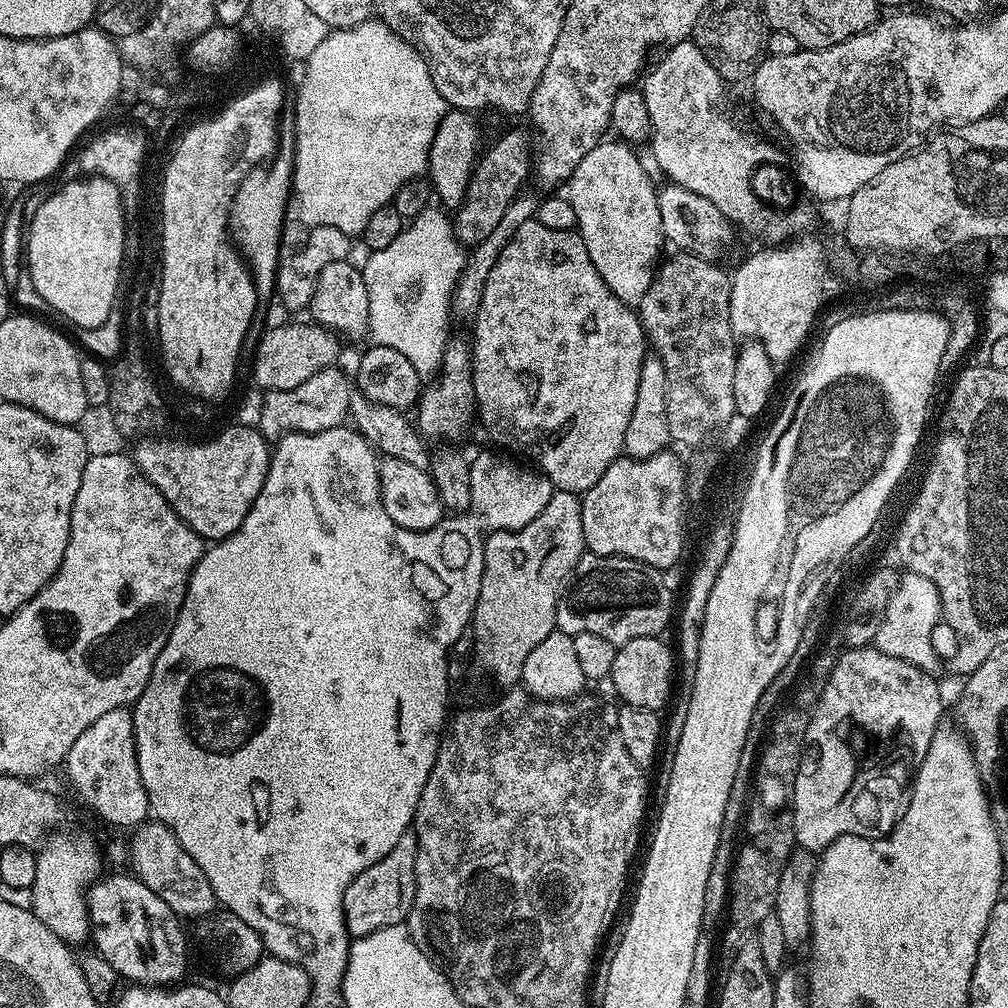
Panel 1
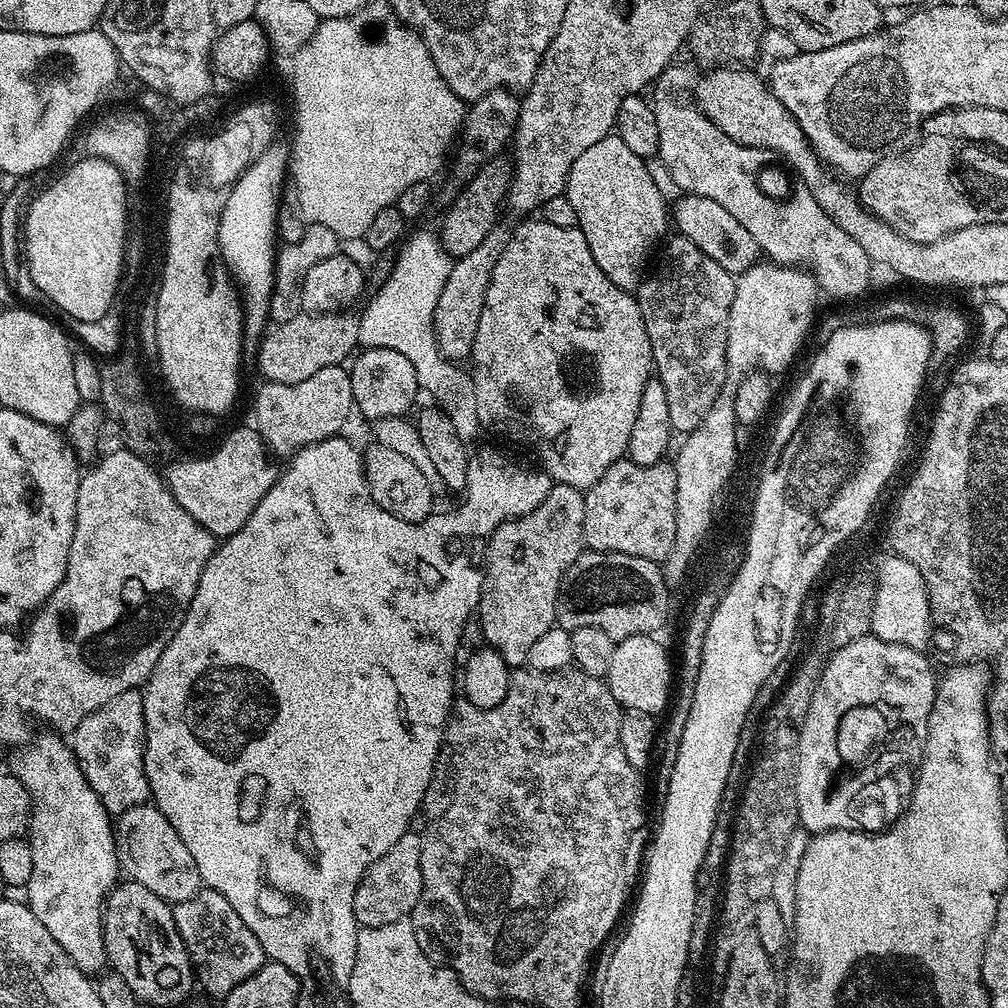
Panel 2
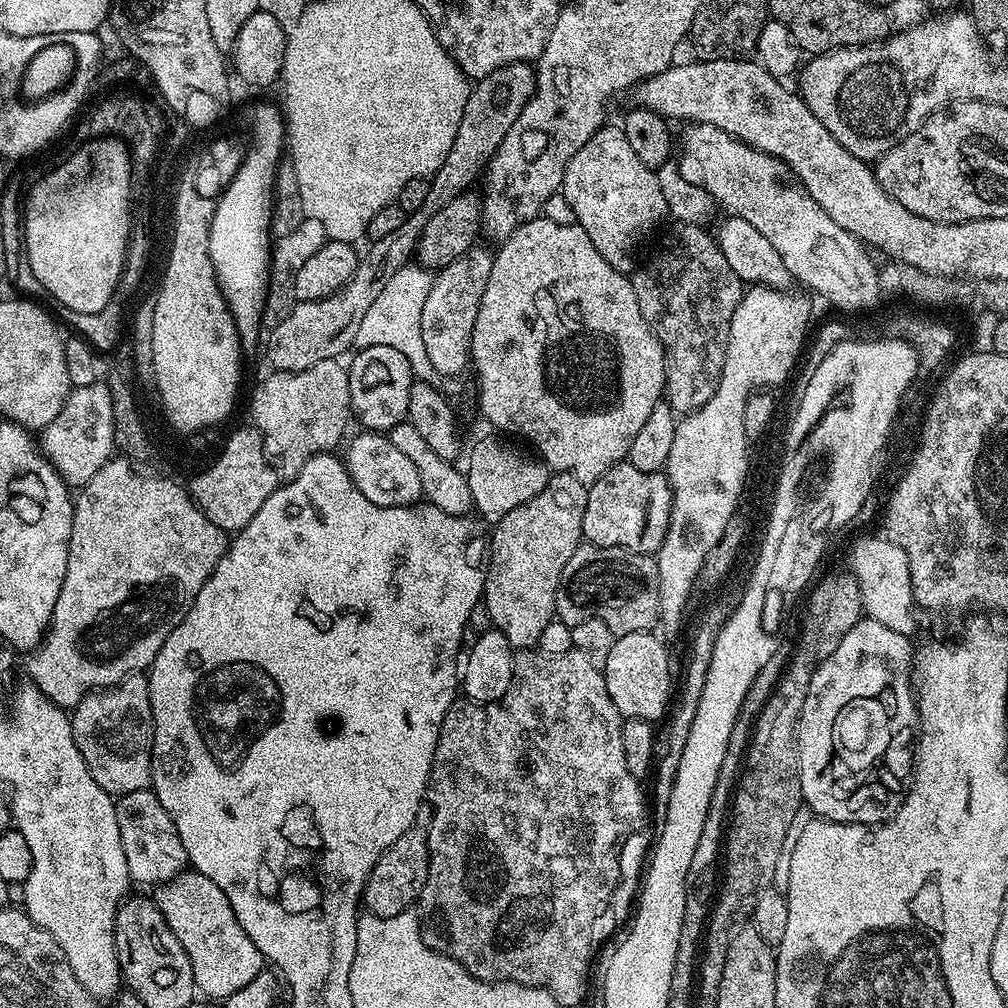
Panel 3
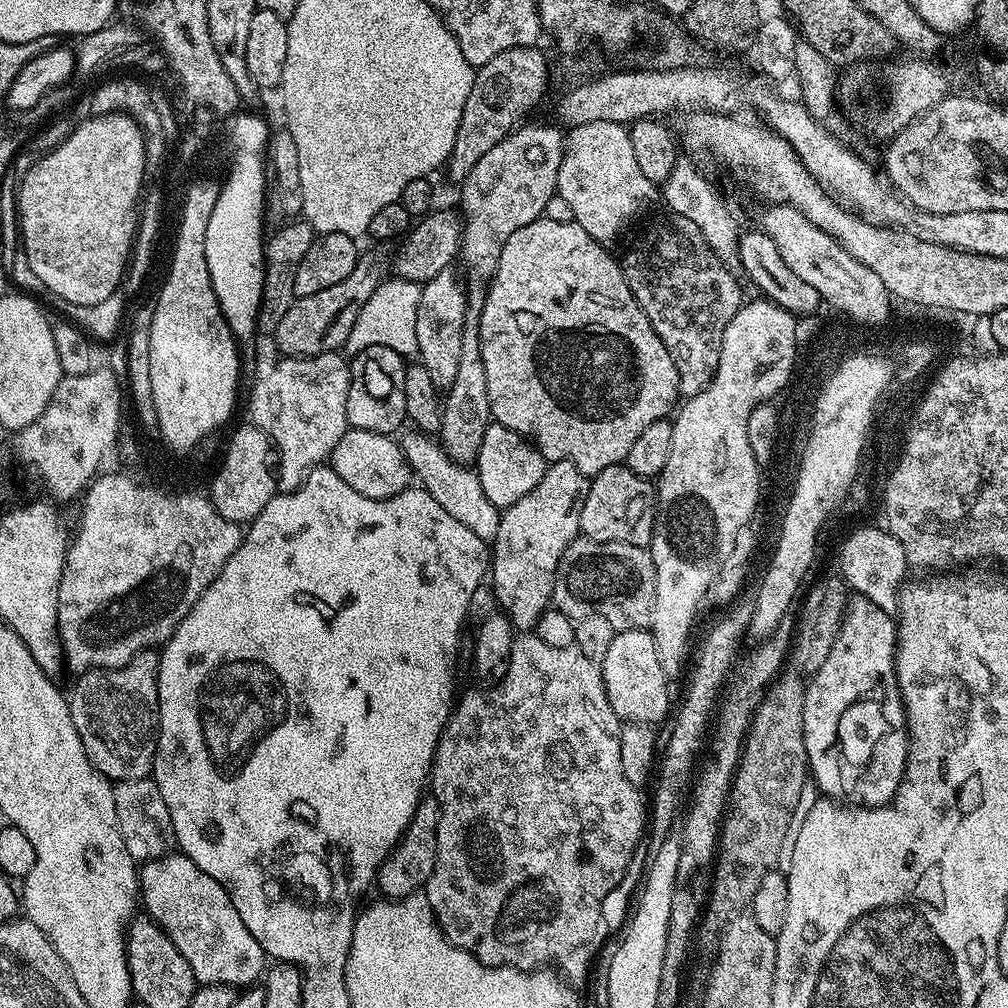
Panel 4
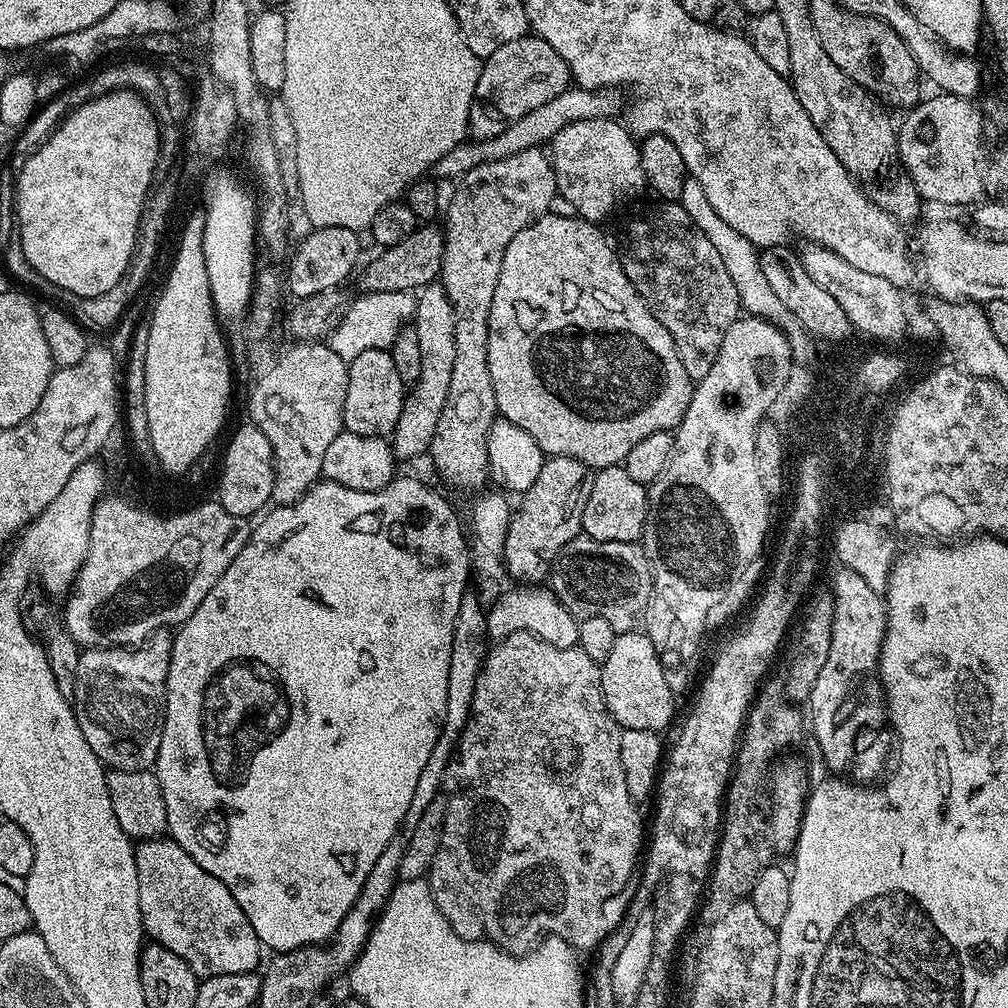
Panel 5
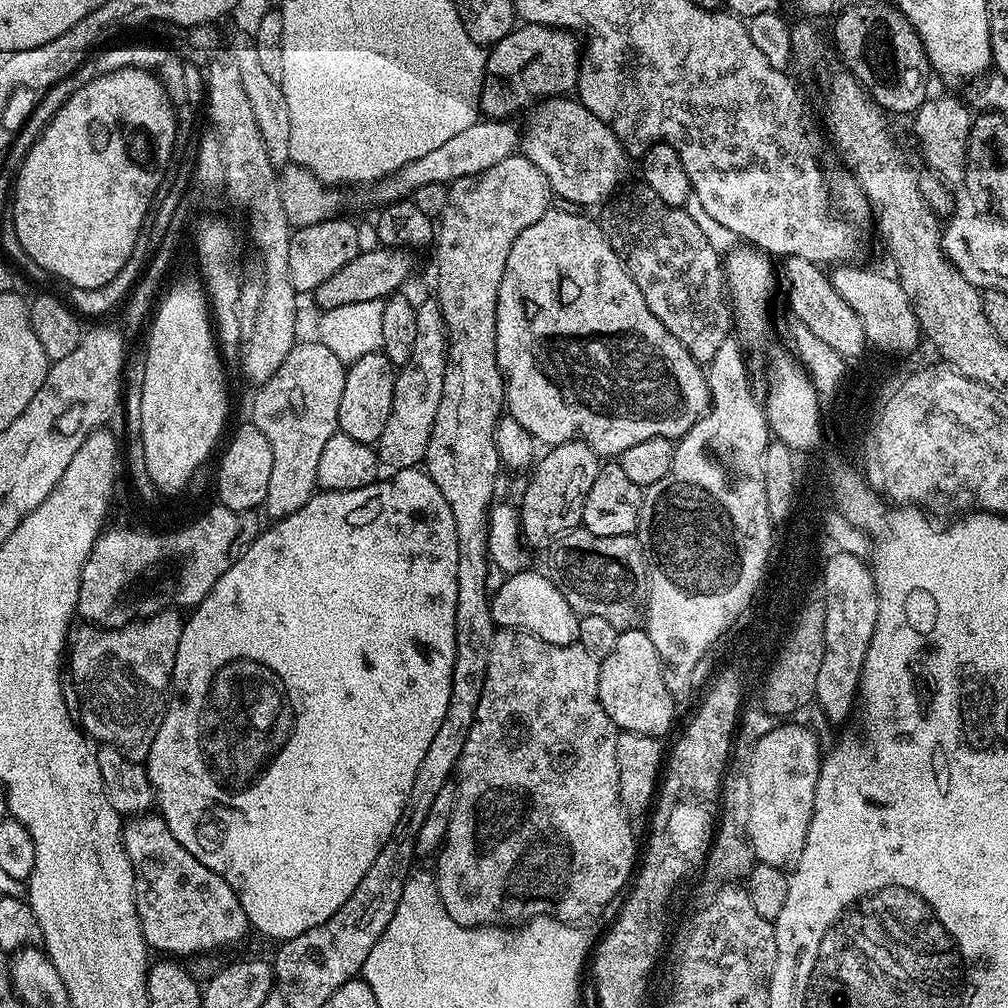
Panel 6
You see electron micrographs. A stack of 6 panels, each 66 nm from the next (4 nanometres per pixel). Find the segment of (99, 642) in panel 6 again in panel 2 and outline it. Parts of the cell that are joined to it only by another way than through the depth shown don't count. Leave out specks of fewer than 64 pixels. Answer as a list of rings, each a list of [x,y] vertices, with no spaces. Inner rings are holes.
[[[137,690],[118,694],[118,698],[110,698],[106,706],[98,706],[82,722],[78,722],[75,732],[70,736],[70,747],[80,763],[82,774],[86,774],[86,782],[98,794],[98,798],[106,806],[109,814],[119,814],[134,806],[145,803],[149,799],[148,779],[144,769],[144,694]]]

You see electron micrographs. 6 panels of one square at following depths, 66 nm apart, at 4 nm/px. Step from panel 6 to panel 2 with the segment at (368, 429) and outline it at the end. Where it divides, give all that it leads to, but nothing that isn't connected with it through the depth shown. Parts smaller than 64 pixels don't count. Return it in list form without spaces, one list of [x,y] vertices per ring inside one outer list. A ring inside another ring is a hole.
[[[364,348],[351,361],[350,375],[352,403],[355,411],[361,412],[369,422],[395,416],[407,417],[412,403],[415,402],[416,396],[418,397],[420,392],[420,383],[414,374],[414,366],[410,366],[410,358],[406,358],[406,354],[398,354],[398,350]]]

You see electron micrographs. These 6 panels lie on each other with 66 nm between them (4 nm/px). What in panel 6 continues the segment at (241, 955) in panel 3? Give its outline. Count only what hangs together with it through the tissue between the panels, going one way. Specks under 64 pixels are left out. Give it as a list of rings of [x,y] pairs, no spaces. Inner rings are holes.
[[[141,814],[131,817],[124,824],[124,845],[134,870],[136,909],[144,941],[148,943],[149,949],[156,951],[157,948],[160,954],[173,954],[177,957],[192,956],[195,952],[212,952],[215,948],[236,944],[250,932],[246,910],[242,910],[238,894],[234,894],[234,890],[230,890],[228,883],[214,874],[214,870],[202,866],[202,862],[198,862],[198,858],[194,858],[194,854],[190,854],[190,850],[186,850],[186,846],[182,846],[174,834],[170,834],[163,816]]]

